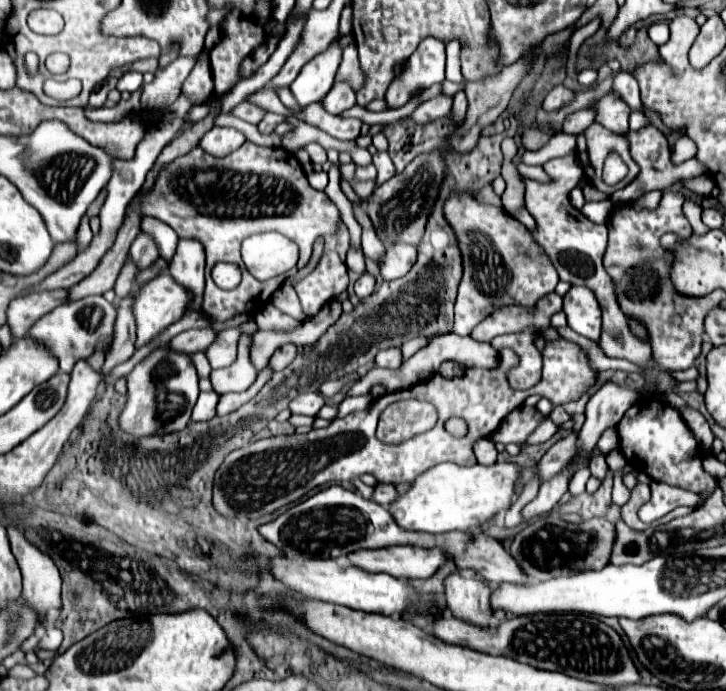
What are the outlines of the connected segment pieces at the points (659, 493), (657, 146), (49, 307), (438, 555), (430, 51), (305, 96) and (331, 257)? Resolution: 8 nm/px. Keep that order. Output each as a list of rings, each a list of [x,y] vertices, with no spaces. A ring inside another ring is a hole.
[[[652,482],[650,484],[652,498],[640,508],[640,520],[650,524],[668,512],[672,512],[678,506],[688,506],[688,508],[698,508],[702,498],[692,492],[684,492],[682,488],[672,488],[664,482]]]
[[[644,126],[644,128],[638,130],[638,132],[628,132],[628,138],[630,138],[630,154],[632,154],[634,162],[640,166],[640,174],[638,174],[636,180],[632,180],[626,188],[622,188],[612,194],[610,199],[614,204],[618,204],[618,202],[628,202],[628,200],[632,202],[632,200],[636,200],[636,198],[640,198],[642,194],[652,192],[652,190],[666,190],[666,188],[670,188],[672,184],[676,184],[676,182],[680,182],[680,180],[686,180],[686,178],[690,178],[692,174],[696,174],[696,170],[694,170],[694,166],[696,166],[694,160],[690,160],[686,166],[678,166],[678,164],[672,162],[672,154],[670,154],[668,142],[666,142],[664,134],[662,134],[658,128],[654,128],[654,126]]]
[[[54,290],[54,292],[30,292],[30,296],[18,296],[12,300],[8,308],[8,326],[14,336],[24,336],[32,328],[36,320],[44,314],[52,312],[56,306],[66,302],[68,290]]]
[[[388,546],[378,550],[358,550],[350,552],[348,560],[368,572],[386,572],[394,578],[430,578],[446,554],[440,548],[424,550],[416,546]]]
[[[424,38],[410,56],[406,72],[390,84],[384,96],[388,108],[404,106],[410,100],[410,94],[420,86],[430,88],[436,82],[444,82],[444,64],[444,42],[438,38]]]
[[[338,38],[332,40],[328,50],[316,54],[292,82],[290,90],[300,106],[320,102],[334,84],[338,64],[342,60],[342,48],[338,48]]]
[[[324,252],[314,272],[296,284],[298,298],[336,298],[346,288],[348,270],[336,252]]]

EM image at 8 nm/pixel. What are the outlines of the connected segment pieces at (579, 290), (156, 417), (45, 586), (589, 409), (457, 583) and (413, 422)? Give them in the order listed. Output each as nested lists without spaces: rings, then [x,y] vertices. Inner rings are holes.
[[[572,286],[564,296],[564,312],[568,318],[568,326],[586,336],[588,340],[598,340],[600,336],[600,306],[594,294],[588,288]]]
[[[166,344],[140,360],[128,378],[128,402],[120,414],[120,426],[132,432],[134,442],[148,434],[166,434],[186,428],[198,398],[198,376],[190,354],[174,352]]]
[[[8,528],[8,538],[12,546],[12,554],[18,560],[22,570],[22,600],[26,604],[34,604],[34,612],[38,612],[38,624],[46,620],[50,608],[60,610],[60,574],[50,556],[42,554],[34,544],[30,544],[24,534],[16,528]]]
[[[606,382],[602,388],[598,388],[586,406],[586,422],[580,430],[580,442],[578,442],[578,456],[580,452],[588,454],[596,442],[600,440],[602,432],[606,428],[612,428],[622,420],[624,412],[638,400],[636,390],[620,388],[612,382]]]
[[[454,572],[444,578],[444,590],[448,608],[454,616],[478,626],[492,624],[492,612],[488,604],[492,590],[488,584],[476,576],[462,576],[460,572]]]
[[[402,400],[390,404],[378,424],[378,440],[400,444],[410,436],[422,434],[436,424],[436,408],[422,400]]]

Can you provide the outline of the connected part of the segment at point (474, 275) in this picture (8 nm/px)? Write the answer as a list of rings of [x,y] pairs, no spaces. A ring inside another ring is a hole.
[[[460,192],[450,196],[444,206],[444,214],[456,232],[464,264],[464,276],[454,308],[456,334],[468,336],[478,322],[500,306],[518,302],[524,306],[534,306],[542,294],[554,292],[558,274],[544,250],[534,244],[530,232],[518,220]],[[520,246],[526,246],[526,256]]]

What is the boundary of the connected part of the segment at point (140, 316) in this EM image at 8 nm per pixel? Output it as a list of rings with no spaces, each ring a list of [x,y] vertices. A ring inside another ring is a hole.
[[[166,272],[144,284],[134,302],[134,316],[138,326],[136,348],[148,344],[164,328],[174,324],[186,312],[190,294]]]

